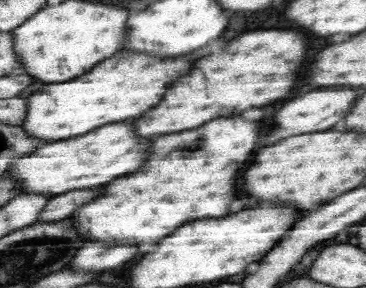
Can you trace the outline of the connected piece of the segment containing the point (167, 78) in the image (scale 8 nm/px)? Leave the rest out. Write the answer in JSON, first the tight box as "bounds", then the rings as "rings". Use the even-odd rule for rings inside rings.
{"bounds":[22,52,194,140],"rings":[[[122,52],[118,56],[114,54],[114,58],[108,58],[106,62],[102,62],[102,66],[94,66],[94,70],[90,70],[90,74],[82,74],[82,78],[74,78],[66,84],[46,84],[44,88],[28,96],[30,118],[26,118],[22,126],[34,138],[66,140],[86,134],[104,124],[142,116],[162,100],[162,94],[166,92],[164,86],[170,86],[176,78],[186,74],[192,62],[194,60],[164,60],[158,56],[132,52]]]}

